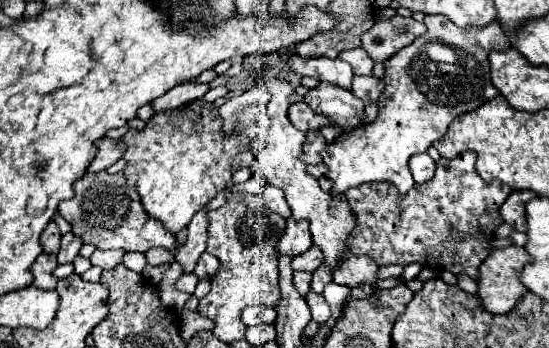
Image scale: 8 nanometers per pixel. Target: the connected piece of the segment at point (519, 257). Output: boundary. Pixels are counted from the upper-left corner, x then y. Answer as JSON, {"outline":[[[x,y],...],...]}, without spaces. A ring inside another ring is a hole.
{"outline":[[[523,247],[495,249],[481,265],[479,297],[489,313],[507,313],[519,301],[527,289],[519,281],[521,267],[529,263],[529,253]]]}

